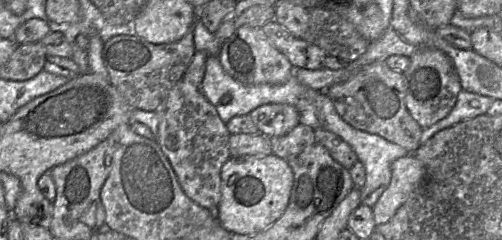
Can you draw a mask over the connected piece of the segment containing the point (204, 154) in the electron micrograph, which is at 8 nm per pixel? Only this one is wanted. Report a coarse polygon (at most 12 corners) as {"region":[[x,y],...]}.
{"region":[[183,78],[156,110],[184,193],[221,200],[231,133]]}

